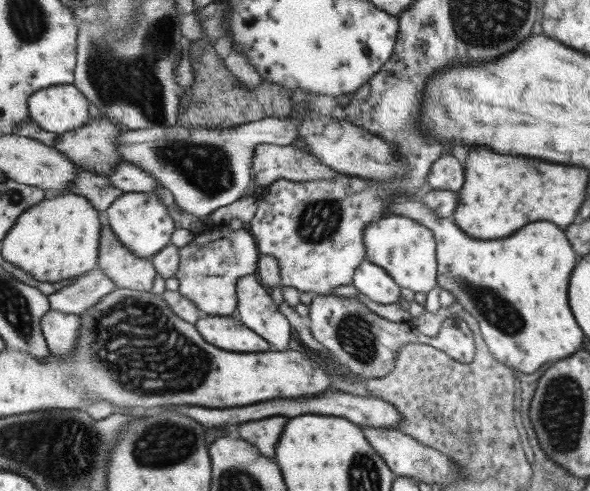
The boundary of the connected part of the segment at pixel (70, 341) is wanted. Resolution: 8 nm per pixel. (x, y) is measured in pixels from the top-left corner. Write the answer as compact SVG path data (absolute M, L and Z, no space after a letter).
M51 310L43 317L43 332L52 354L68 357L76 351L76 339L80 335L81 317L76 314Z

